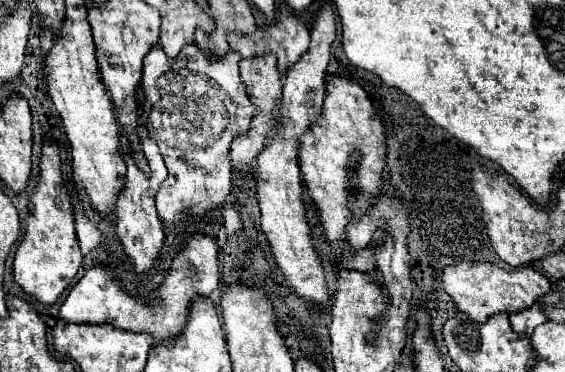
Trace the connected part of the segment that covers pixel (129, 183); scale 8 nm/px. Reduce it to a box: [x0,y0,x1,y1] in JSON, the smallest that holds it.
[116,125,168,275]

